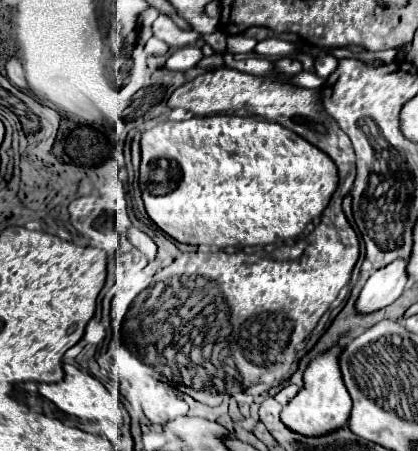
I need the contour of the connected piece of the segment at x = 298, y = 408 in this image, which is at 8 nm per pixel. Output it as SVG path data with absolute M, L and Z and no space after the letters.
M333 347L329 353L309 363L303 375L303 389L281 411L281 421L285 423L285 427L291 427L291 431L297 431L301 435L327 435L329 431L335 431L349 421L351 397L345 391L345 383L341 379L339 353L341 347Z

